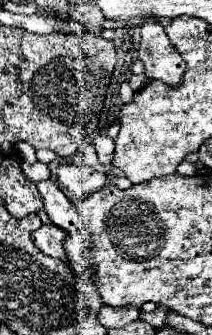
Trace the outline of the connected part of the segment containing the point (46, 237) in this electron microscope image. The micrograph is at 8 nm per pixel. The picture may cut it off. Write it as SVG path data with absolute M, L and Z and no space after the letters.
M42 225L40 229L32 231L34 245L48 257L54 257L58 261L68 261L68 255L64 251L62 241L66 239L66 233L62 229L56 229L54 225Z

